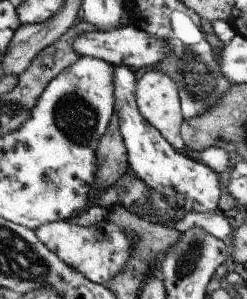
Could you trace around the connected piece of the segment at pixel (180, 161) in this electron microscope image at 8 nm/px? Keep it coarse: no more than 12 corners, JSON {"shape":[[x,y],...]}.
{"shape":[[114,66],[114,112],[132,172],[186,213],[224,207],[219,175],[140,114]]}

